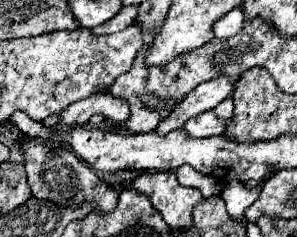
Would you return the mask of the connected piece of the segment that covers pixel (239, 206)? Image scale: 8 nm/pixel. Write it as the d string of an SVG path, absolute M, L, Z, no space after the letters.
M273 174L265 176L255 188L243 188L243 184L241 184L239 180L229 182L229 184L223 188L223 192L221 192L221 198L223 198L225 204L227 204L227 212L229 212L233 218L243 218L243 212L259 198L259 194L261 194L259 188L263 188L263 184L265 184L271 176L273 176Z

